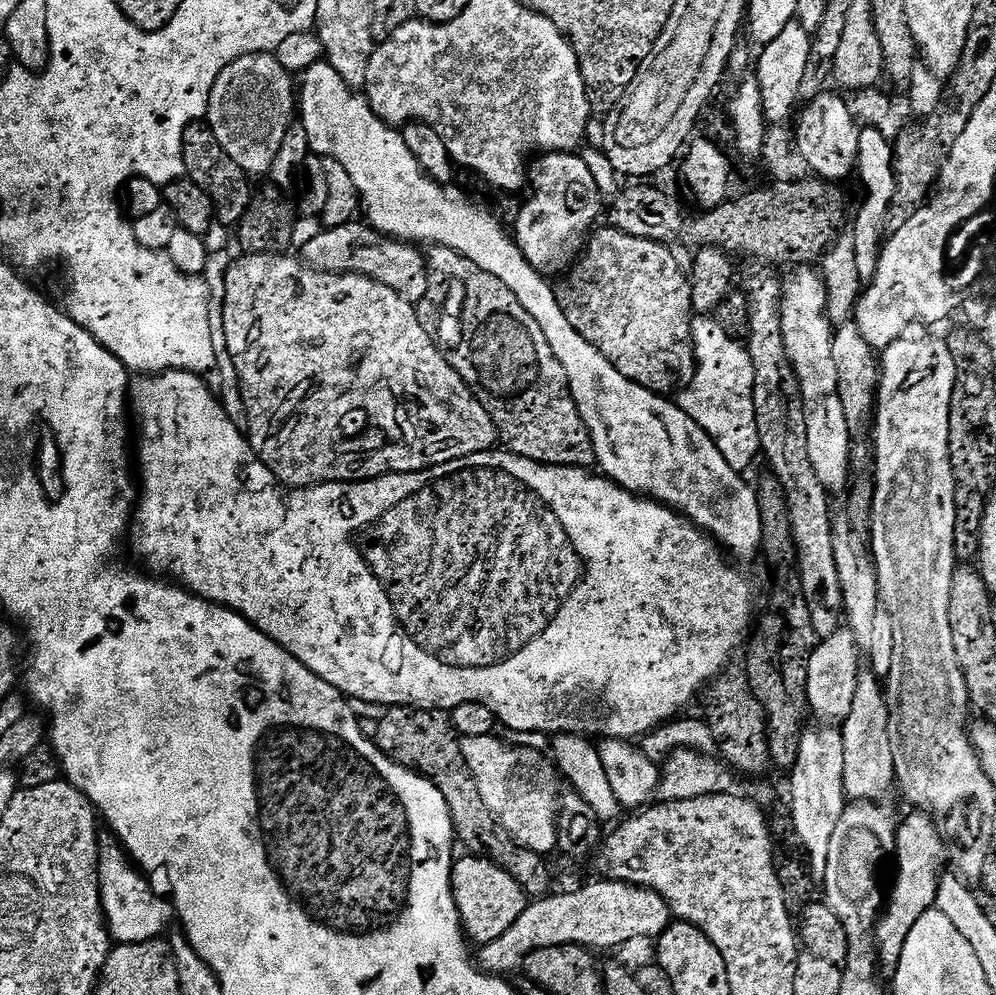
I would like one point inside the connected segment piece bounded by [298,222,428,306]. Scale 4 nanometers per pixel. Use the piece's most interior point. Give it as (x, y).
(353, 248)

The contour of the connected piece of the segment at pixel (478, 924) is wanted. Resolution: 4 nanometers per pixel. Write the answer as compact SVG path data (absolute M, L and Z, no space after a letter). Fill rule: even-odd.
M464 854L461 860L459 857L453 863L452 893L458 906L460 923L464 925L465 937L476 946L494 942L494 938L502 938L502 934L506 934L506 930L518 922L518 914L522 914L530 902L524 887L505 868L498 867L480 854Z

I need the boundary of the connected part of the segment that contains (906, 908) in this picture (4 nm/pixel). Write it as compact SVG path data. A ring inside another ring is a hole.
M912 810L909 813L896 832L896 885L892 888L892 897L888 900L888 909L885 910L880 925L875 925L874 928L878 960L888 970L895 969L902 958L902 946L906 946L906 938L910 938L914 922L918 922L918 918L922 918L922 914L926 914L935 905L936 892L945 871L945 837L927 812Z

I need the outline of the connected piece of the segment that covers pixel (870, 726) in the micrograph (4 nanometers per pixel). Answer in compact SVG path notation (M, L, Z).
M871 674L857 679L850 714L842 721L844 734L844 795L852 802L880 802L896 784L894 750L890 750L888 702L881 681Z

